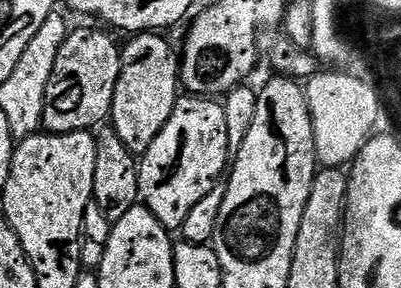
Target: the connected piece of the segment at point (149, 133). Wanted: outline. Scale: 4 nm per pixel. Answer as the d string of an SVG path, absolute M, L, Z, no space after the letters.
M144 32L122 47L121 72L117 92L109 115L115 135L136 155L143 155L153 140L165 128L173 108L181 97L181 58L159 32Z

